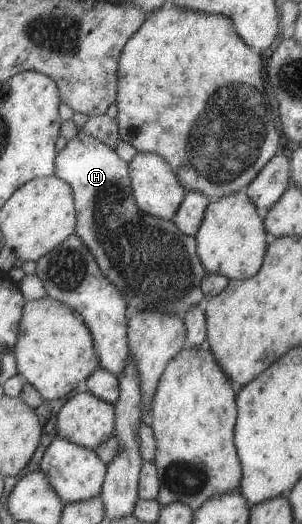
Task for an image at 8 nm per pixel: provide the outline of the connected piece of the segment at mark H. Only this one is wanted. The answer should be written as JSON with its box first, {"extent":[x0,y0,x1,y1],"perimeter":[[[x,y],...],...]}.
{"extent":[54,129,206,319],"perimeter":[[[78,129],[73,137],[67,138],[66,146],[56,154],[54,165],[54,175],[64,180],[72,190],[76,212],[75,235],[94,256],[102,276],[122,292],[129,311],[160,310],[176,314],[182,319],[188,308],[203,305],[206,298],[200,290],[200,282],[206,272],[196,254],[195,238],[182,235],[174,222],[138,210],[132,196],[128,164],[116,155],[115,150],[110,150],[102,142],[96,141],[96,138]]]}

